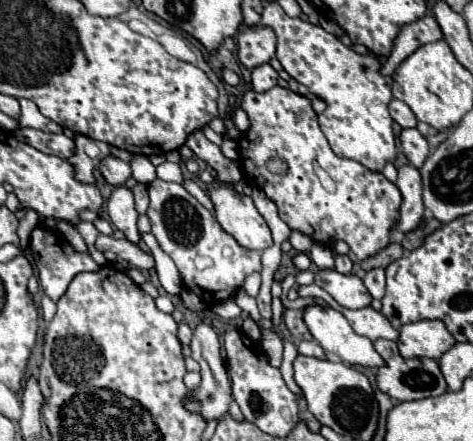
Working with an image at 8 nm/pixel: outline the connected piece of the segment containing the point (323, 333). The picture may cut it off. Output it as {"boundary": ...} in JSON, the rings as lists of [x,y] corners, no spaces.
{"boundary":[[[308,304],[304,306],[304,322],[312,334],[312,338],[324,348],[326,354],[332,354],[332,356],[338,356],[342,362],[346,364],[360,364],[360,366],[368,366],[368,368],[378,368],[382,366],[382,358],[380,354],[374,350],[372,342],[364,336],[358,336],[352,326],[348,324],[348,320],[344,318],[342,312],[338,312],[336,308],[332,306],[318,306],[318,304]]]}

